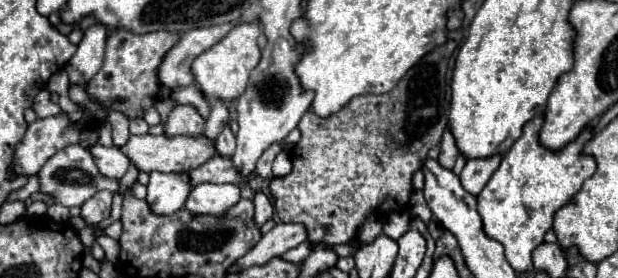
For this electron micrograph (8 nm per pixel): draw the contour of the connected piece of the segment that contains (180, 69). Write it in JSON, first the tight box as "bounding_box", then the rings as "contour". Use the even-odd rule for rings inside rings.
{"bounding_box":[157,23,233,89],"contour":[[[227,23],[213,25],[207,29],[191,29],[183,33],[179,41],[173,45],[173,49],[169,49],[163,57],[157,69],[157,81],[169,89],[179,85],[191,85],[191,61],[195,61],[195,57],[199,57],[203,51],[221,41],[231,31],[231,27],[233,25]]]}

